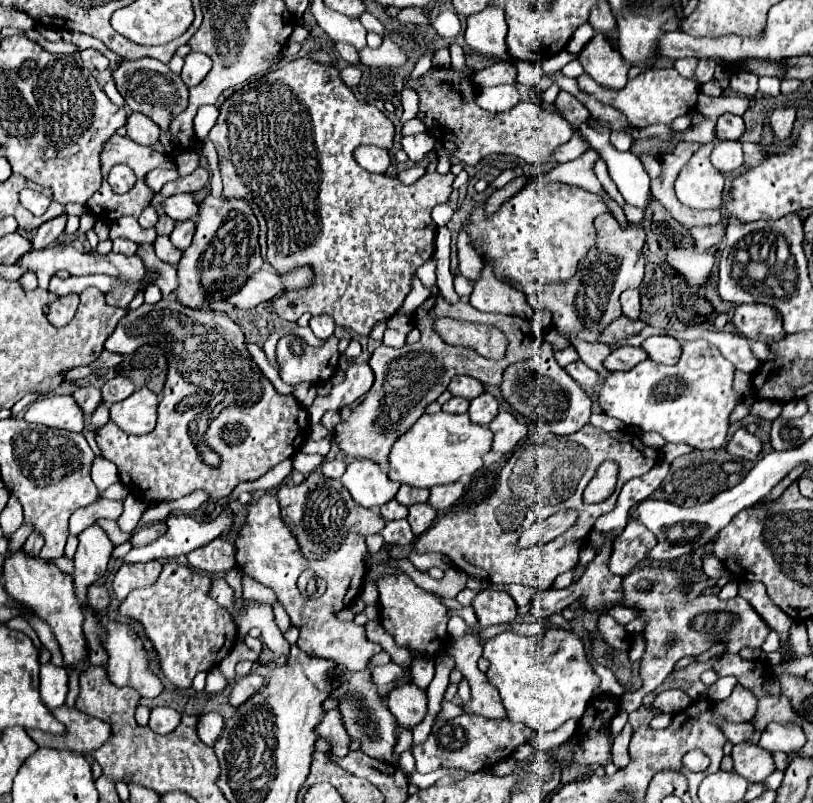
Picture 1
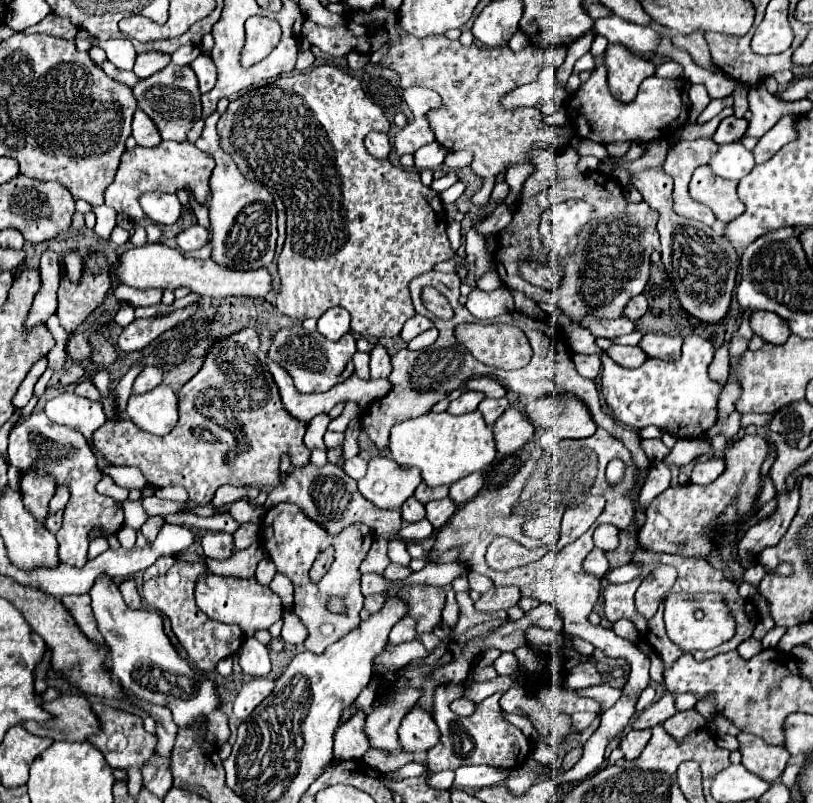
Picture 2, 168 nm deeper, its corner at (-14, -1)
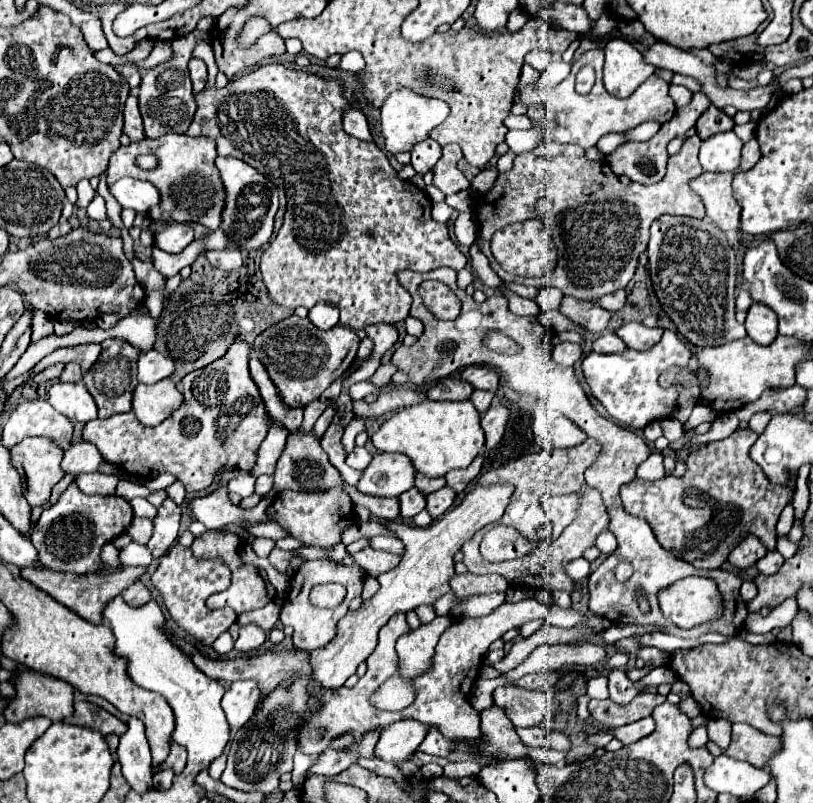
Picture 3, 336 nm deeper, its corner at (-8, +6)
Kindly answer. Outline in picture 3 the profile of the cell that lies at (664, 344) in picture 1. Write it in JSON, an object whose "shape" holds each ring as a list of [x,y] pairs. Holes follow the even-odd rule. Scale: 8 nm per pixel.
{"shape":[[[627,322],[615,330],[615,334],[633,350],[647,350],[655,342],[659,342],[663,330],[661,328],[647,328],[641,322]]]}

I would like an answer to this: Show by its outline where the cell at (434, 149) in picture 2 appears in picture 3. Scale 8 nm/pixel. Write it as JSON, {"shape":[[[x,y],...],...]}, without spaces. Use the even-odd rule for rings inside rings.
{"shape":[[[427,138],[427,140],[423,140],[421,144],[417,144],[413,148],[413,152],[411,152],[411,166],[415,168],[415,172],[427,174],[435,166],[439,156],[441,156],[441,146],[435,140]]]}

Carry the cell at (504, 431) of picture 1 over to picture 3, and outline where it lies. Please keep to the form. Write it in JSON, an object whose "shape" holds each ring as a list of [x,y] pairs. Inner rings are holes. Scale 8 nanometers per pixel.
{"shape":[[[491,406],[481,418],[481,426],[485,430],[485,448],[495,448],[505,432],[505,424],[509,418],[509,410],[505,406]]]}

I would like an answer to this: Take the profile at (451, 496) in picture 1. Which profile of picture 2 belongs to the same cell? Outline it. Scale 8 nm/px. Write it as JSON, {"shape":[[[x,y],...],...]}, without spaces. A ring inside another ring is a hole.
{"shape":[[[473,473],[469,477],[459,479],[449,487],[449,499],[455,501],[457,505],[463,505],[465,501],[471,501],[483,487],[483,477],[481,473]]]}

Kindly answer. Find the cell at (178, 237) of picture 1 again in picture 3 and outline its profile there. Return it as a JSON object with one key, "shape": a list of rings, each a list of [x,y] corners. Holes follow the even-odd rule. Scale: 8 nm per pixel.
{"shape":[[[167,224],[155,234],[155,246],[169,254],[179,254],[193,242],[193,230],[187,224]]]}

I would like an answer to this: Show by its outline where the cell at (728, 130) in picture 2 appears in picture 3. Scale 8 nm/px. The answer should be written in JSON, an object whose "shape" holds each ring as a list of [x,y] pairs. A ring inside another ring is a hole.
{"shape":[[[709,106],[705,110],[705,114],[701,114],[701,118],[697,120],[695,128],[697,128],[697,136],[701,140],[707,140],[709,136],[717,134],[717,132],[727,132],[727,130],[733,130],[733,120],[719,108],[715,106]]]}

